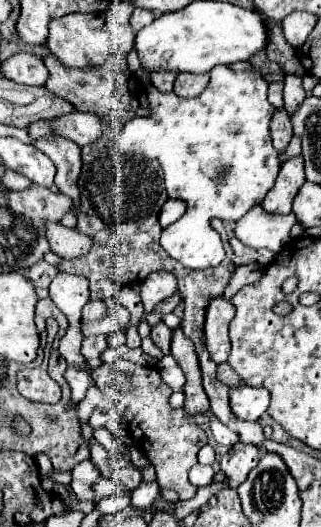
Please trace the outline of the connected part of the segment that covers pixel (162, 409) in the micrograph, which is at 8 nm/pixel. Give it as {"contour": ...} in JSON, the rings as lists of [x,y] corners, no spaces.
{"contour":[[[119,361],[117,369],[127,375],[127,381],[123,385],[123,399],[131,435],[135,437],[135,443],[143,449],[147,459],[155,465],[159,487],[177,491],[181,499],[193,499],[197,487],[189,483],[187,473],[197,463],[199,449],[207,443],[205,431],[195,423],[191,415],[187,415],[183,407],[173,409],[169,405],[173,389],[161,381],[157,367],[141,367],[131,361]]]}

